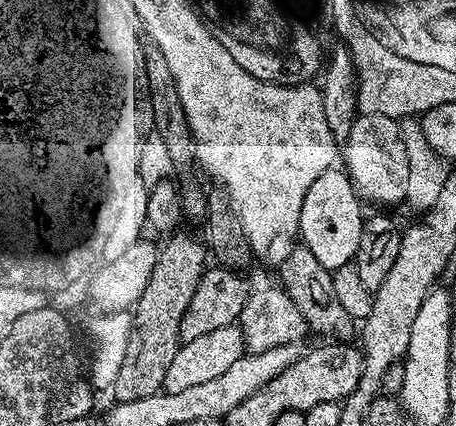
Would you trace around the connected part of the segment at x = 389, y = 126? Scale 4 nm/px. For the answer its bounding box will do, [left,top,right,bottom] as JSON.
[342,114,410,208]

